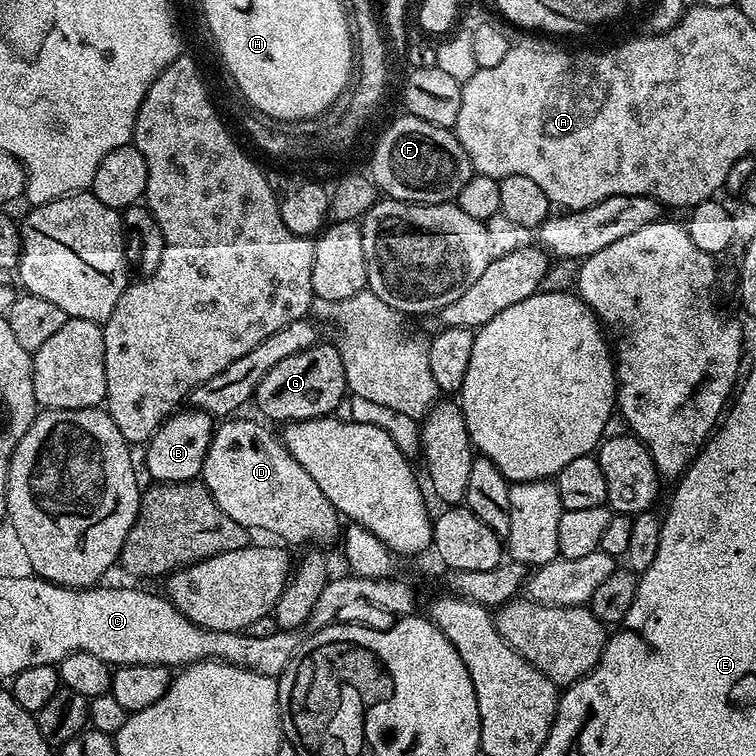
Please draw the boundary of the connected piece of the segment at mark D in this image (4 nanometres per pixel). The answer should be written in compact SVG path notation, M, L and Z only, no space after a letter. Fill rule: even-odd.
M228 418L224 424L212 433L210 450L206 450L204 459L204 470L202 473L202 484L213 496L217 506L225 511L236 523L247 530L261 528L264 532L273 532L292 544L308 544L313 540L313 545L324 546L332 539L339 537L342 532L342 520L338 515L336 507L318 490L318 482L302 470L302 466L286 450L283 439L271 432L267 423L256 420L236 420L240 418Z

